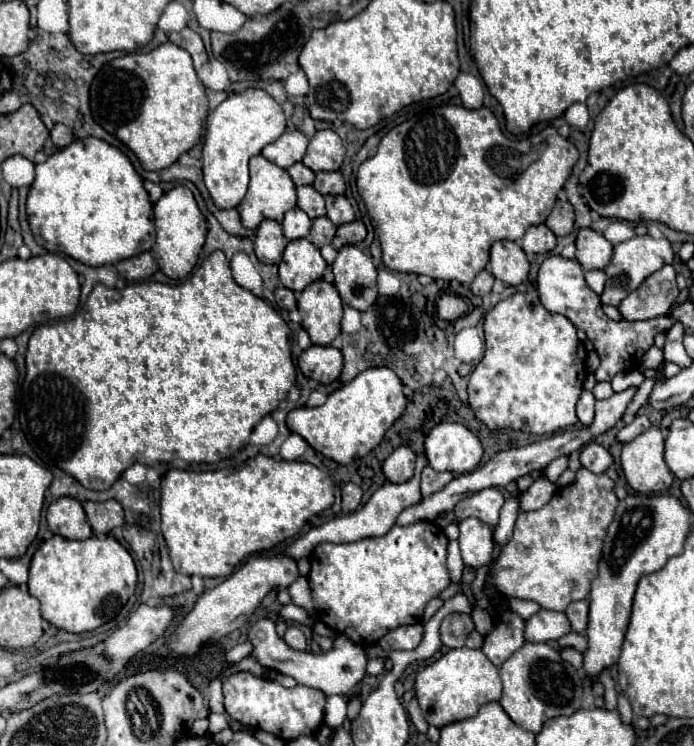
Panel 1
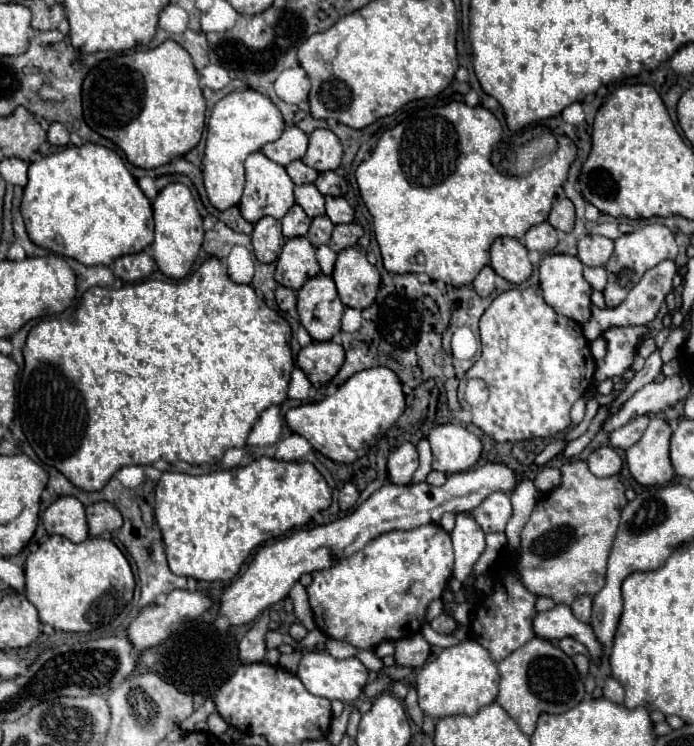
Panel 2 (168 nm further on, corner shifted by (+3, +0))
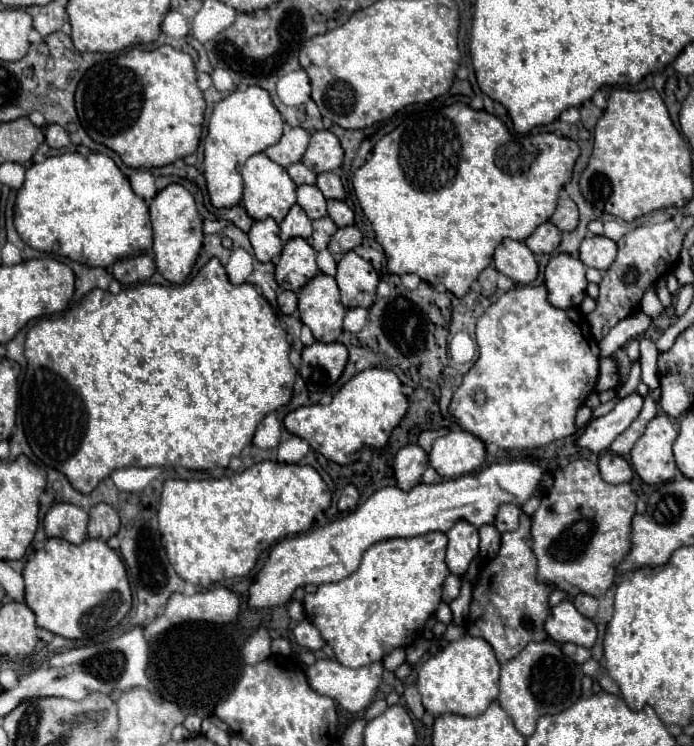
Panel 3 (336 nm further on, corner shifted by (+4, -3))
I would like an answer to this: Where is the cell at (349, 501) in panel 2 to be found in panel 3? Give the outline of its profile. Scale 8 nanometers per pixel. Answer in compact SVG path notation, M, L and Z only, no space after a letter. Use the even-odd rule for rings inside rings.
M347 485L341 494L337 502L337 507L340 512L347 512L357 507L360 499L360 493L358 489L353 485Z

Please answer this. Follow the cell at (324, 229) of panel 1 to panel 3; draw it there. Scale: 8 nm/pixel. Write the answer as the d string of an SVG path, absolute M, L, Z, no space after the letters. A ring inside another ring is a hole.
M329 217L315 219L315 221L313 221L313 235L311 235L311 239L309 239L311 247L313 247L315 251L327 249L327 243L329 243L329 239L333 237L335 231L337 231L337 225L335 225Z

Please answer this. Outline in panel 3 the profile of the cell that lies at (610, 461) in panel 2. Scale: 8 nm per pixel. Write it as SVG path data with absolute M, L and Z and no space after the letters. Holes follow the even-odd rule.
M603 453L599 457L597 465L599 465L603 481L607 481L607 483L617 485L617 483L629 483L633 479L631 465L623 457L619 457L615 453Z

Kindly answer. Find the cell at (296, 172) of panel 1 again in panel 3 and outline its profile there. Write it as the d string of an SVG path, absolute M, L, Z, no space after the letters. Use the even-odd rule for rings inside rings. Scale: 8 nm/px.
M303 163L289 165L289 167L287 167L287 173L289 173L289 175L291 175L291 179L295 181L295 185L303 185L303 183L313 185L313 183L315 183L315 179L317 179L317 175L315 175L311 169L307 169Z

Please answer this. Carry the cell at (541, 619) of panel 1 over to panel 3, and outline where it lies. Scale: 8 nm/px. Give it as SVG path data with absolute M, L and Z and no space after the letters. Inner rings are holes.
M565 599L551 609L545 631L557 643L575 643L581 647L593 647L597 640L597 628L591 619L577 613L573 601Z

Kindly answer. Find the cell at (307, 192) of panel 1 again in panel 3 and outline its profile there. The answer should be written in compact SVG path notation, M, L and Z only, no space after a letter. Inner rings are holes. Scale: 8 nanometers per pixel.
M301 185L297 189L297 205L303 207L309 219L321 219L327 215L325 197L315 185Z

